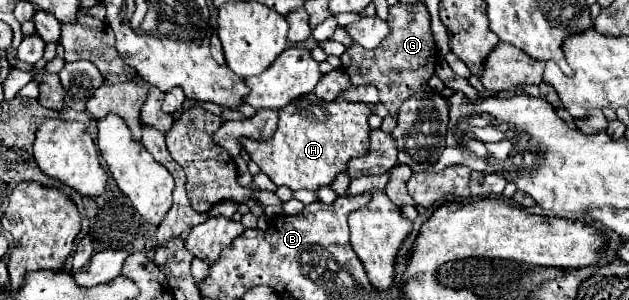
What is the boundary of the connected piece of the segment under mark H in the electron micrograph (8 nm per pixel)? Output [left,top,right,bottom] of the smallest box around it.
[239,92,369,190]

